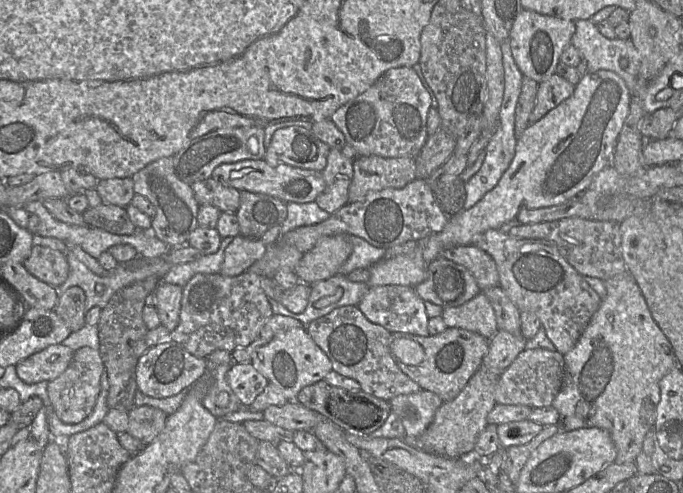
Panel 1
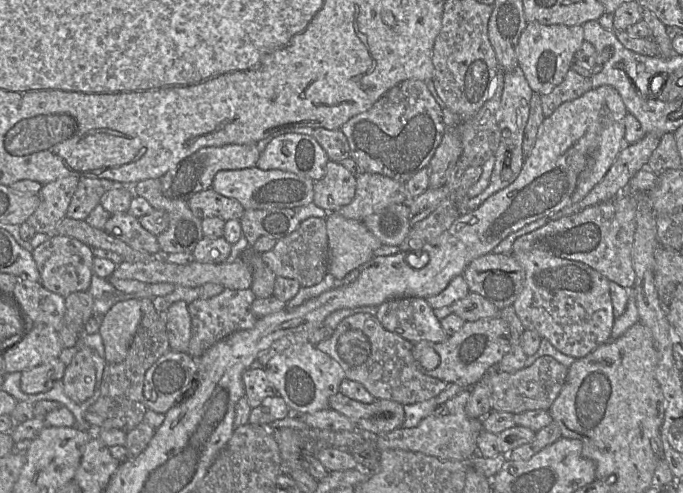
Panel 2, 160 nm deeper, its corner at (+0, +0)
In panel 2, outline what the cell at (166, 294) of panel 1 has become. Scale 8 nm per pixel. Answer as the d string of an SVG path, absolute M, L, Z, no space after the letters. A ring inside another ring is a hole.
M176 301L165 312L166 330L171 350L187 353L191 337L191 318L188 304Z

